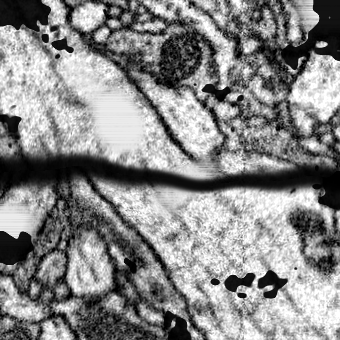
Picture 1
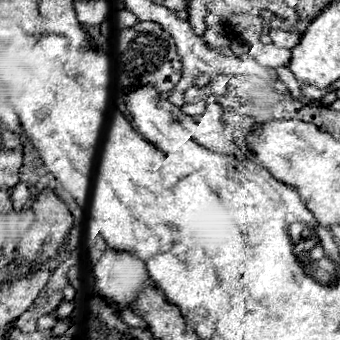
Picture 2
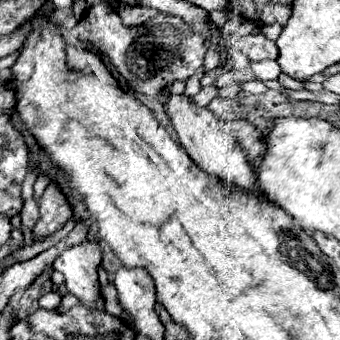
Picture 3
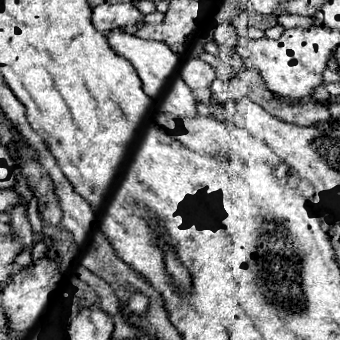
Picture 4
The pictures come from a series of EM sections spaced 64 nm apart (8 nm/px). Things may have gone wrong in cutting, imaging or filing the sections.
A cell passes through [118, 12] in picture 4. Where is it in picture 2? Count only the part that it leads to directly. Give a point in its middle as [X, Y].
[89, 12]

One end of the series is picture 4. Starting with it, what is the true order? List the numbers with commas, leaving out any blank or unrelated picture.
4, 1, 2, 3

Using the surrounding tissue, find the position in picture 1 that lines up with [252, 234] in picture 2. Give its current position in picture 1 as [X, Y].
[250, 232]

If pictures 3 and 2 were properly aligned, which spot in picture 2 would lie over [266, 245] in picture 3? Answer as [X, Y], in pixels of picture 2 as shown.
[279, 239]

